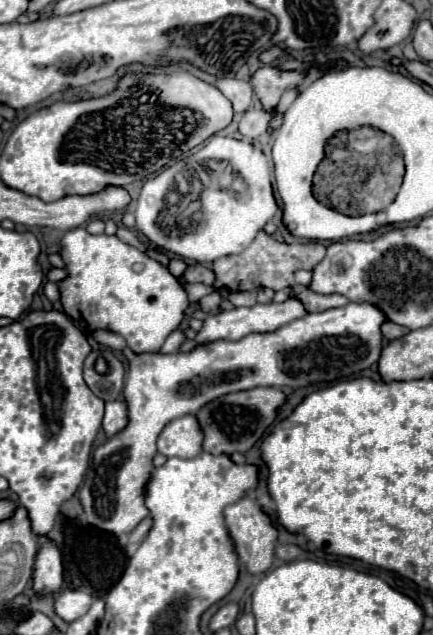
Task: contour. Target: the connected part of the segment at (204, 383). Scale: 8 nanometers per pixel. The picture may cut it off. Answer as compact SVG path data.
M348 303L344 307L328 309L322 313L308 313L302 319L296 319L294 323L288 323L286 327L270 333L270 335L248 335L246 339L240 339L238 343L210 343L210 347L194 347L194 351L188 351L186 355L170 353L142 353L142 355L126 355L130 359L130 371L124 385L124 397L130 407L130 427L122 431L122 435L116 435L114 439L108 439L104 445L100 445L94 451L92 467L86 473L84 485L80 489L80 503L86 513L86 521L92 527L108 529L114 535L130 533L144 517L148 517L146 505L142 503L142 483L146 483L146 475L150 475L152 457L156 451L156 439L160 431L170 423L172 419L178 419L186 413L198 411L198 407L204 407L210 403L210 399L218 399L222 395L228 395L232 391L244 391L254 387L308 387L312 383L336 383L340 379L350 379L352 375L372 367L380 359L382 351L382 323L386 321L386 315L374 307L372 303Z

